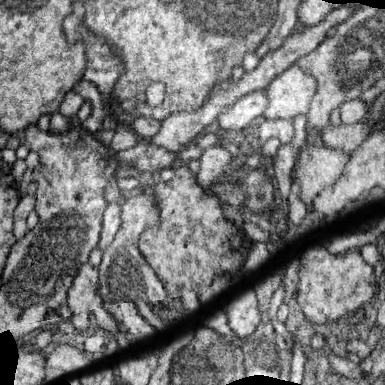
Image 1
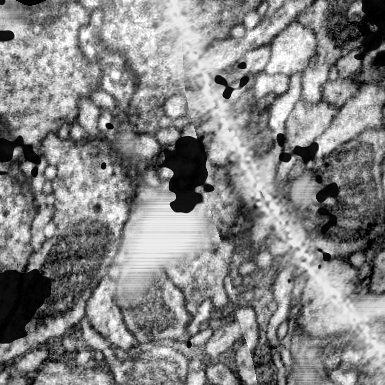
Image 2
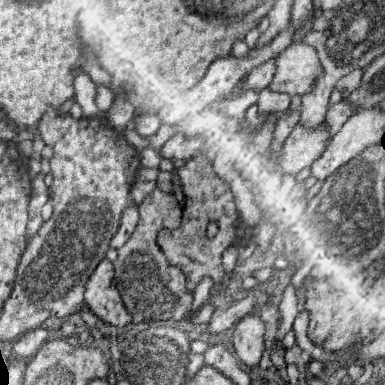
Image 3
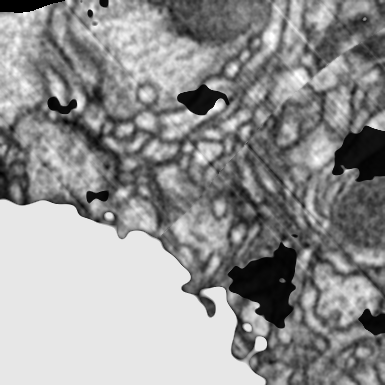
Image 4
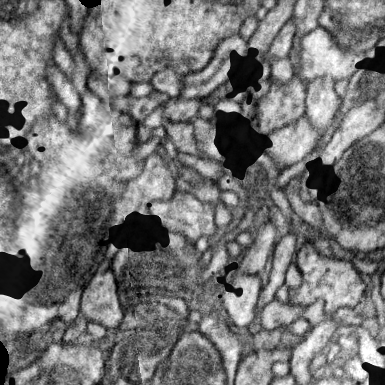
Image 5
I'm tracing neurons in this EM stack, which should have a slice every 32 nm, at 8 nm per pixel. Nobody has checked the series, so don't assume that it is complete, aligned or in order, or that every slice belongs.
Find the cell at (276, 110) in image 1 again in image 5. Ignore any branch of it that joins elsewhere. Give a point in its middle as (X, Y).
(320, 56)

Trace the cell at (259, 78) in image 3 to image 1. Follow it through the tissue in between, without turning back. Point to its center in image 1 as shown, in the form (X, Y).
(250, 108)

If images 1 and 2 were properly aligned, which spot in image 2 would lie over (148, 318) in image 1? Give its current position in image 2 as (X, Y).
(132, 329)

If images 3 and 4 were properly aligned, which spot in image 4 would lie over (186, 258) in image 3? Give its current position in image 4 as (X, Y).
(194, 237)

